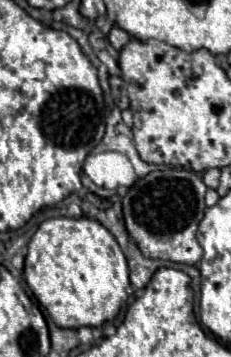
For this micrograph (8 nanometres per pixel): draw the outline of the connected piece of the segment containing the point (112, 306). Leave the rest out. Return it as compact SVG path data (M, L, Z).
M50 218L44 220L34 232L24 266L24 278L36 296L36 300L48 310L52 320L60 328L80 328L80 326L102 326L108 320L114 320L120 306L128 300L128 264L118 248L118 242L110 234L110 230L92 218Z

